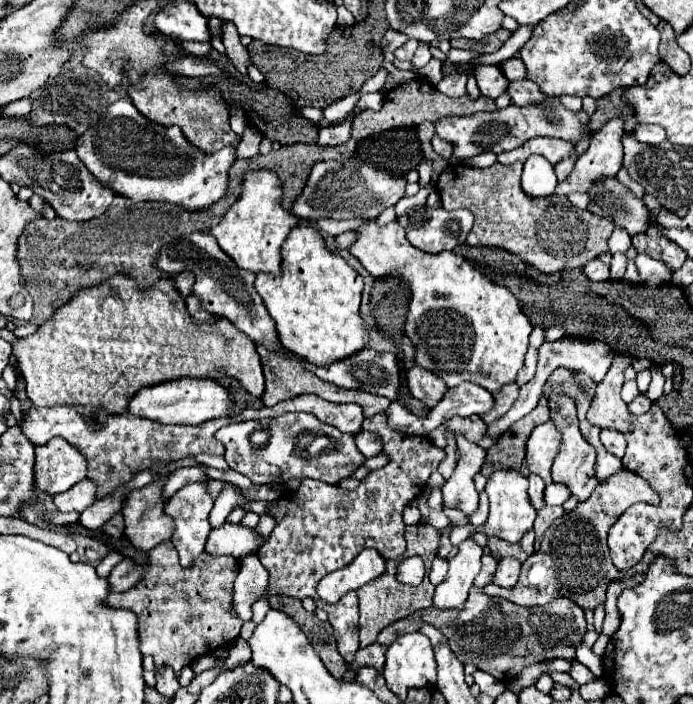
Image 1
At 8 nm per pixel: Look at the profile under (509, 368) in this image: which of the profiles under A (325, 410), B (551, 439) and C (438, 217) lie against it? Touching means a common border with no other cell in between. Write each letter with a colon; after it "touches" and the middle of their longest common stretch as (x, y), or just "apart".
A: apart
B: apart
C: touches (418, 248)

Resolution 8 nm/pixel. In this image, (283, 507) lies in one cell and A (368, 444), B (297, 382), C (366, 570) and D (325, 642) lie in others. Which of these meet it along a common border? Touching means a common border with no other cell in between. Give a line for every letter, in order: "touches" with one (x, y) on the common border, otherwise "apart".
A: touches (376, 435)
B: touches (375, 413)
C: touches (347, 564)
D: touches (286, 594)

